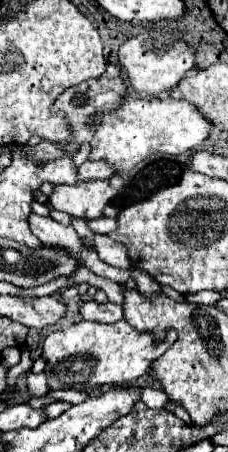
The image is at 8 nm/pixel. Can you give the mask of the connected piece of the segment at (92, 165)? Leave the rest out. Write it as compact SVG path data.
M86 160L78 168L78 178L80 180L104 180L104 178L112 178L112 174L114 174L114 168L108 166L104 160L102 162Z

